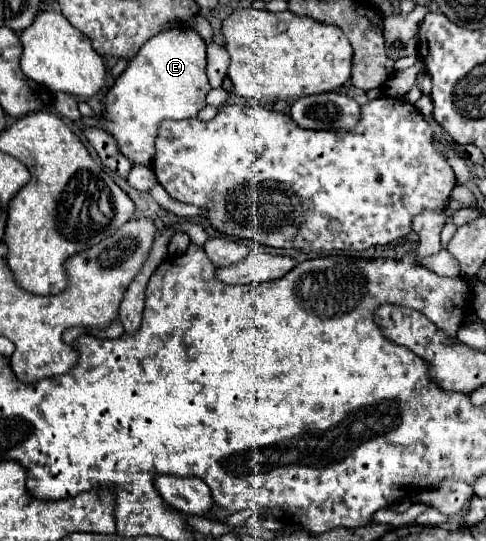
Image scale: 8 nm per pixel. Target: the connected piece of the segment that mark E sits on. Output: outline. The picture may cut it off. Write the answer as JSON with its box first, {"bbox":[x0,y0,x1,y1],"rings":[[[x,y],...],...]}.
{"bbox":[102,29,210,165],"rings":[[[170,29],[152,37],[136,57],[128,63],[126,71],[116,79],[112,89],[102,97],[104,103],[104,131],[114,137],[118,153],[126,157],[132,165],[150,165],[154,157],[154,139],[158,133],[158,125],[164,119],[190,119],[196,117],[198,111],[206,107],[206,93],[210,91],[210,83],[206,79],[206,43],[194,29]]]}

